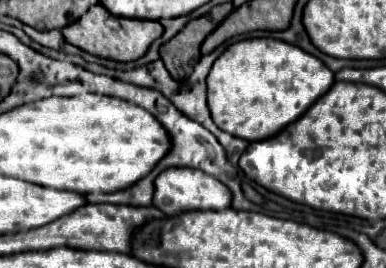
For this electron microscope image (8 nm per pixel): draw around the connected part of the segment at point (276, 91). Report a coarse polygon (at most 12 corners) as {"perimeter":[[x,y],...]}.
{"perimeter":[[240,40],[208,74],[220,130],[260,142],[334,72],[298,46]]}

